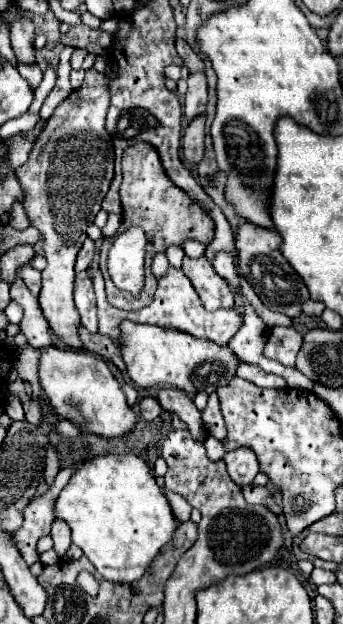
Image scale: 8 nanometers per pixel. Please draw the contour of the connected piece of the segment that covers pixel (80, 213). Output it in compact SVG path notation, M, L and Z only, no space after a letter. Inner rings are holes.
M86 70L84 84L74 90L48 118L44 132L40 140L36 142L36 148L32 148L28 164L24 168L16 170L16 178L24 192L24 210L30 216L32 226L36 226L44 238L44 256L48 260L48 266L42 270L42 292L38 296L42 312L50 324L50 328L66 342L72 350L82 350L80 342L80 316L74 306L72 290L74 290L74 260L76 254L84 242L84 230L94 222L100 204L108 192L108 186L114 176L114 148L112 140L104 128L108 112L108 78L104 74L98 74L96 70Z

